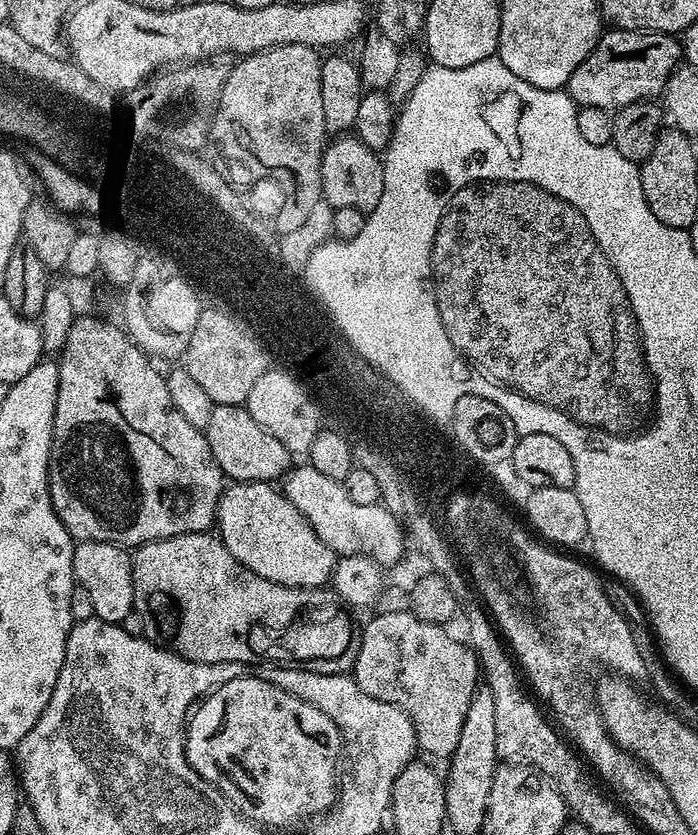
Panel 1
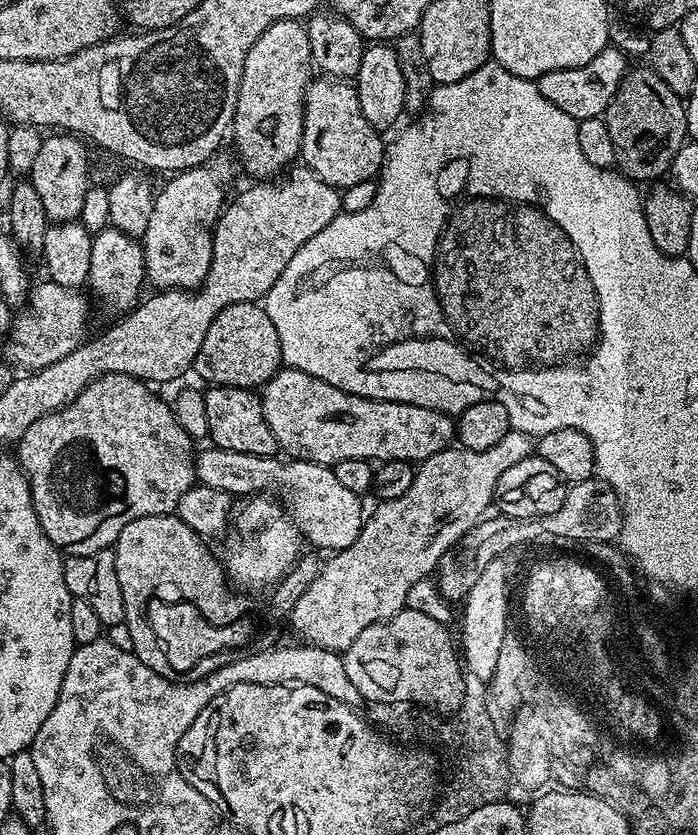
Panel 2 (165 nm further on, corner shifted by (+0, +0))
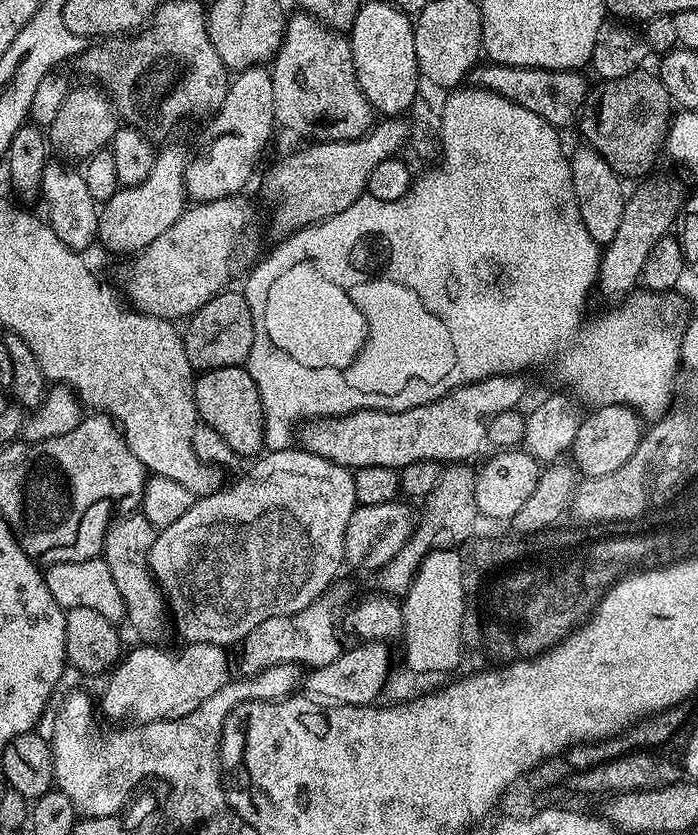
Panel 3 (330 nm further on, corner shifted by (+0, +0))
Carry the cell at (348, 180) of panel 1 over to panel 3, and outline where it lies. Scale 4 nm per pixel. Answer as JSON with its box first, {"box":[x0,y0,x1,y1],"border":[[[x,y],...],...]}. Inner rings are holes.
{"box":[270,11,374,142],"border":[[[297,11],[295,15],[287,17],[284,25],[284,40],[280,44],[279,52],[270,61],[277,125],[281,129],[289,128],[300,136],[312,136],[308,138],[315,138],[320,142],[356,140],[359,136],[365,136],[374,123],[374,110],[366,94],[362,94],[362,86],[358,86],[351,39],[343,32],[328,28],[309,12]]]}

